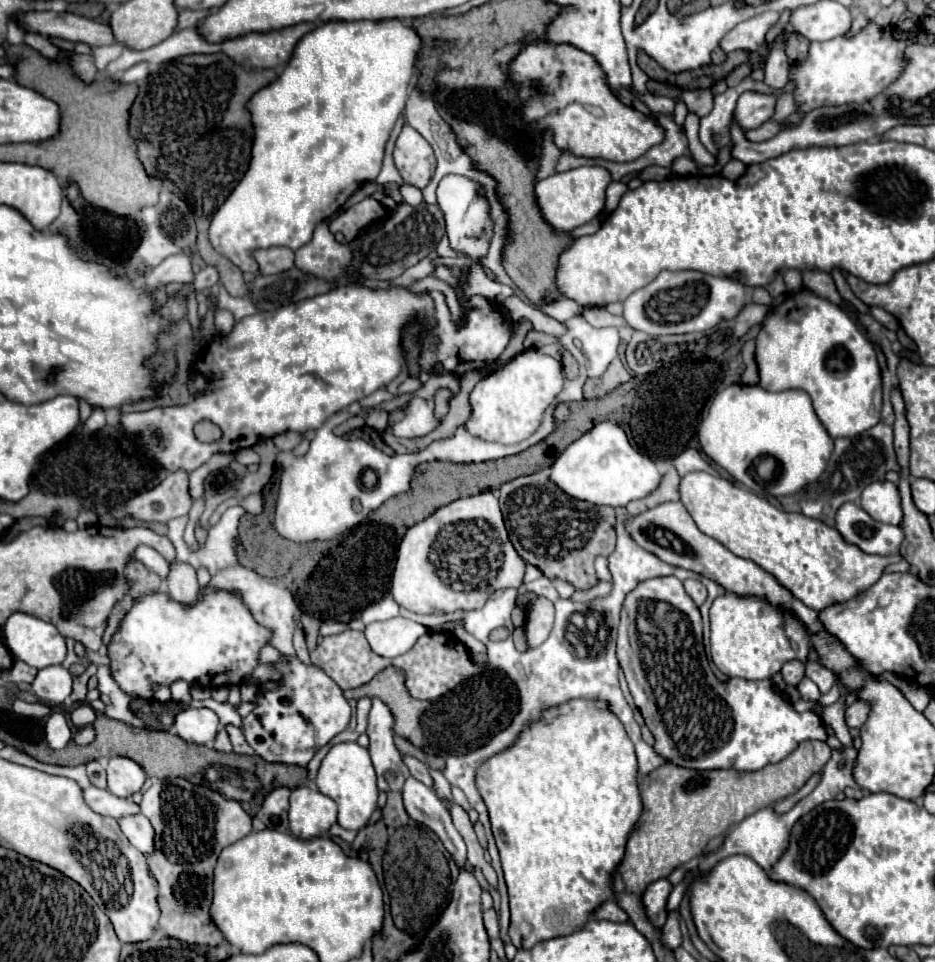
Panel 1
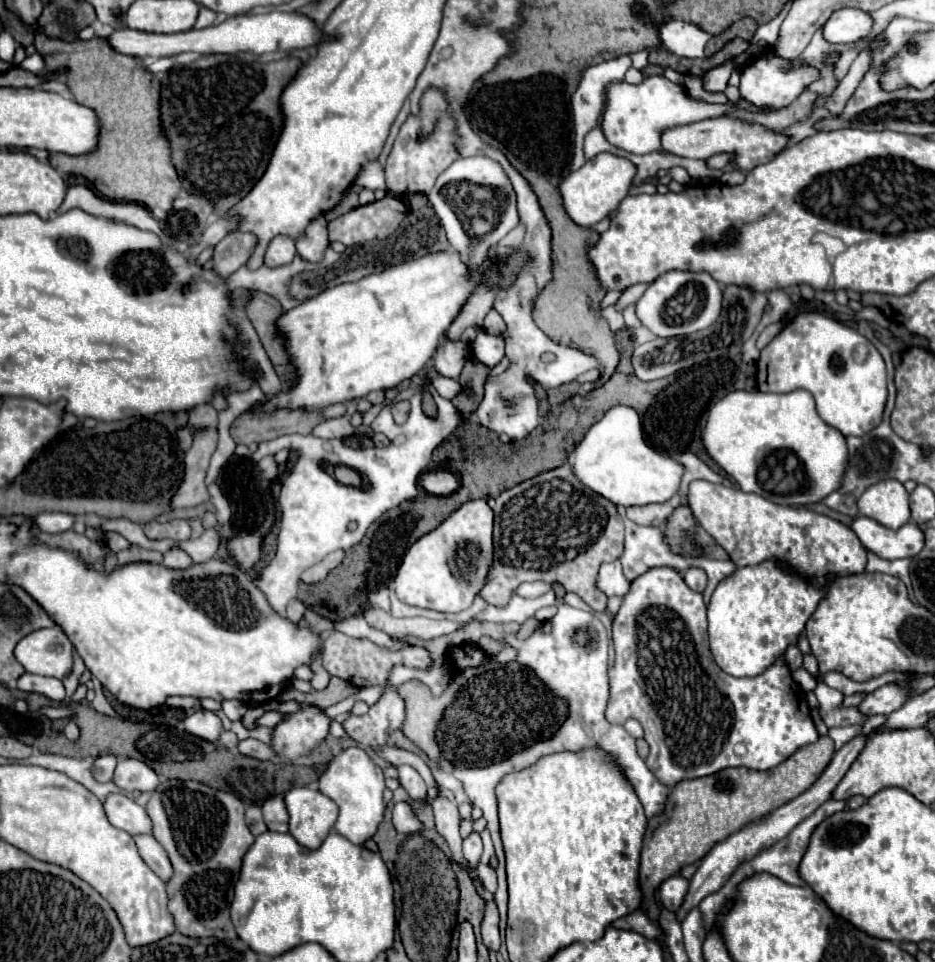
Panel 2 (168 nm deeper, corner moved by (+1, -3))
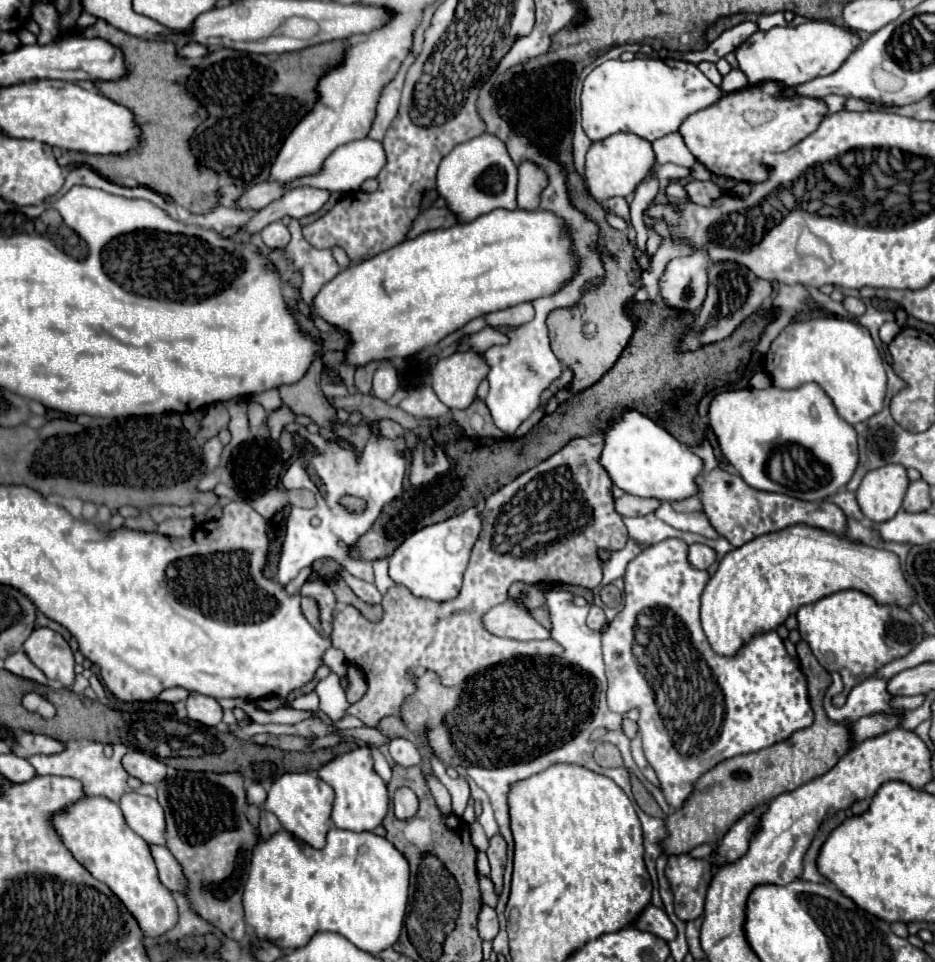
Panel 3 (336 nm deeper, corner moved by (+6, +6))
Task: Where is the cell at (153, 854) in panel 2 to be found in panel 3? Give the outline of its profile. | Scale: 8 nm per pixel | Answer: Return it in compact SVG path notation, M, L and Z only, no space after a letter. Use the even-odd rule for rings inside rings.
M150 846L152 856L156 860L158 872L160 872L160 882L172 890L172 892L186 892L186 882L184 882L184 870L182 866L176 862L176 858L172 858L172 852L166 846Z

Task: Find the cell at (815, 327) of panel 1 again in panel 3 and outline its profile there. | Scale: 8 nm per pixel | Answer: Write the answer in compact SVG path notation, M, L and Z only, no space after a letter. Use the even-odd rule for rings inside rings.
M816 316L792 322L770 346L766 372L778 388L798 388L808 382L820 384L834 400L838 414L858 424L878 414L886 398L886 370L870 332L854 320L836 316Z

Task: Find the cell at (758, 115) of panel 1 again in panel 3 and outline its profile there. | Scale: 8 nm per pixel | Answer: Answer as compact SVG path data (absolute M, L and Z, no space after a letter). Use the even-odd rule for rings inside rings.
M808 20L798 26L772 28L768 32L760 30L752 34L736 50L736 58L740 70L746 72L752 86L766 80L784 82L786 86L798 86L836 72L860 44L862 40L858 32L844 24L836 24L832 20Z

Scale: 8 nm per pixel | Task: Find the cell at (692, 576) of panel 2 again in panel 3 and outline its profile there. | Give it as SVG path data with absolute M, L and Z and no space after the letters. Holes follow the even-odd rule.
M692 544L688 560L690 560L690 564L694 568L706 570L716 560L716 552L710 546L706 546L706 544Z

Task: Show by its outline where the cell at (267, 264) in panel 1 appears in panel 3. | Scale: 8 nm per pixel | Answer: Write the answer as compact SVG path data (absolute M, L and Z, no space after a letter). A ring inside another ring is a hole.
M272 222L272 224L268 224L262 232L260 232L260 236L262 236L262 240L264 240L264 244L268 246L268 248L284 248L288 242L290 242L290 232L288 232L288 228L282 224L282 222Z

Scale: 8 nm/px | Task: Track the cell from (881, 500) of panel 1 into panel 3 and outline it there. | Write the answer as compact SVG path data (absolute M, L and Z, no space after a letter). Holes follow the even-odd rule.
M888 464L868 472L856 490L860 510L874 524L894 518L902 506L908 484L904 466Z

